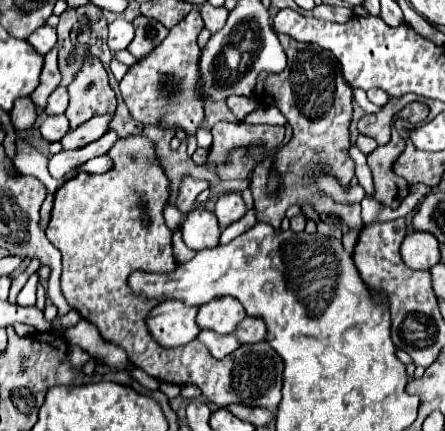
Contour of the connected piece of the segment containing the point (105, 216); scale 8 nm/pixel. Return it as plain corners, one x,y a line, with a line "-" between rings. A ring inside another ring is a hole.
144,136
120,138
108,156
114,160
114,168
106,174
78,174
76,178
64,182
64,186
56,192
54,208
50,214
50,224
46,228
48,240
62,252
62,292
68,304
80,312
80,316
98,326
104,340
126,350
130,362
136,368
142,368
148,376
168,382
168,384
194,384
202,390
202,394
216,404
218,408
226,408
228,404
244,404
244,406
262,406
268,410
276,410
282,400
282,358
268,346
268,342
258,344
242,344
234,354
216,360
208,348
200,340
192,340
186,346
164,348
150,334
144,318
148,312
160,304
160,300
148,300
142,294
134,294
128,286
128,278
132,272
174,272
178,262
172,254
172,230
164,224
164,216
160,214
160,206
164,206
164,198
170,196
170,182
164,170
154,160
154,146

